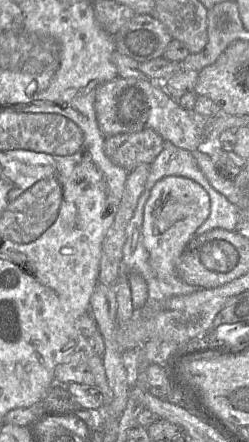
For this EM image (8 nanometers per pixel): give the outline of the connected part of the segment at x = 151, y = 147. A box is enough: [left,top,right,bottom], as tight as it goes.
[104,130,165,173]

